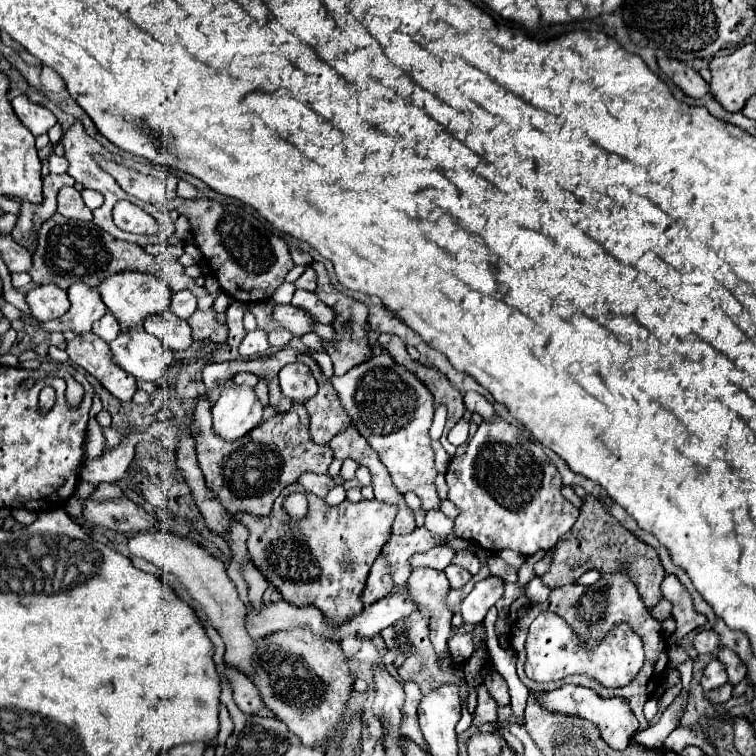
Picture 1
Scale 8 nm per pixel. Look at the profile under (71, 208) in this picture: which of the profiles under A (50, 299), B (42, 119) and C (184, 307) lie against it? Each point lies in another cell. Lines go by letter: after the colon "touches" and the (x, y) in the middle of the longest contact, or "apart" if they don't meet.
A: apart
B: apart
C: apart

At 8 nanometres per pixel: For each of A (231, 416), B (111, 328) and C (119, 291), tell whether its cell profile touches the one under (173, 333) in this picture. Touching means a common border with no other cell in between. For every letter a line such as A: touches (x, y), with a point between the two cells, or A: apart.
A: apart
B: apart
C: touches (152, 314)

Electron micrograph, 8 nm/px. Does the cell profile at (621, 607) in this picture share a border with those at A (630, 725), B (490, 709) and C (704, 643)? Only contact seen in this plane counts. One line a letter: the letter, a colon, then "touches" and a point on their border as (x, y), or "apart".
A: touches (590, 688)
B: apart
C: apart

